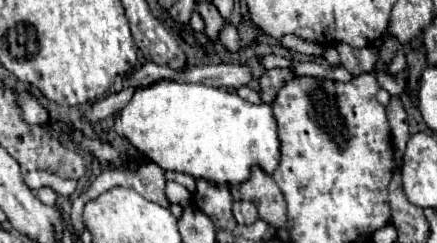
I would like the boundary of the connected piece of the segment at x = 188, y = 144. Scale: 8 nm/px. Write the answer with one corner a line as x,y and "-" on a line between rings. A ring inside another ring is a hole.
156,82
156,86
148,86
148,90
136,90
132,102
128,102
128,106
124,106
120,112
120,118
116,118
114,128
162,170
184,172
192,178
204,178
216,186
242,184
250,178
252,168
260,168
266,174
272,174
280,160
278,126
272,116
272,108
264,102
250,104
236,92
204,84

